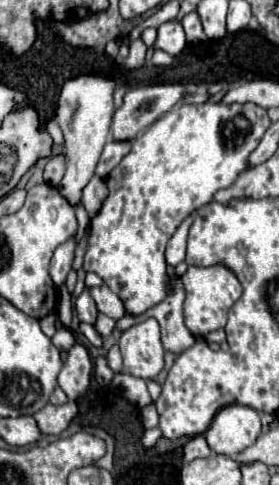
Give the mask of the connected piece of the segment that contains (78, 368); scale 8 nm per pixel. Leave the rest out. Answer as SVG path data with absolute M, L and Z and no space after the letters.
M74 343L68 351L68 359L58 375L58 385L66 393L68 401L76 401L90 385L92 379L92 359L82 343Z

